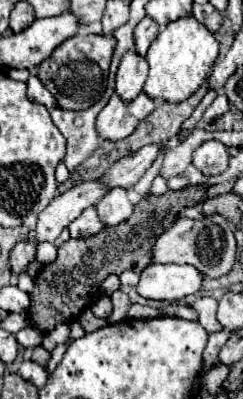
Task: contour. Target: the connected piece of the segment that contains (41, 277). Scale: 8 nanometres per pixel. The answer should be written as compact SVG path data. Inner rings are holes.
M186 186L176 192L168 190L162 196L148 194L134 206L134 214L122 224L104 228L96 236L64 242L58 248L58 258L52 264L40 268L40 272L34 278L34 290L30 294L32 304L28 314L30 324L46 334L54 330L54 326L78 318L82 310L92 306L98 300L96 292L100 290L100 282L108 274L120 276L124 270L140 274L152 262L152 246L156 238L178 220L182 208L198 206L204 198L206 186Z

